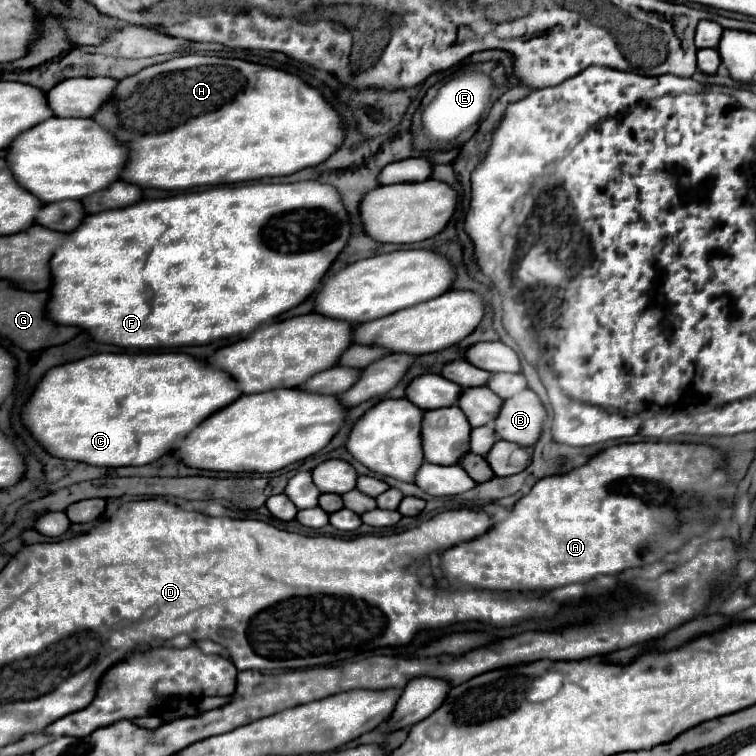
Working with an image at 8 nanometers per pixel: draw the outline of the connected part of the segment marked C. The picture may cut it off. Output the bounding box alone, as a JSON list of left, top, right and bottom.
[21,352,241,468]

